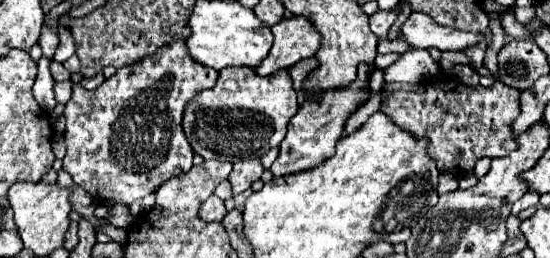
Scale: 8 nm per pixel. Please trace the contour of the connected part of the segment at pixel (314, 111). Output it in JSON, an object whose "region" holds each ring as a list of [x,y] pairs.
{"region":[[[359,64],[359,74],[357,80],[345,88],[329,90],[325,94],[325,98],[321,100],[305,100],[299,108],[299,112],[293,116],[293,120],[289,122],[289,130],[285,140],[281,142],[281,152],[279,158],[273,162],[271,172],[273,176],[289,176],[295,172],[303,172],[303,170],[313,170],[317,168],[323,160],[329,160],[335,154],[335,144],[341,138],[343,126],[349,118],[349,114],[355,112],[357,106],[361,106],[367,98],[369,98],[369,68],[365,64]]]}

